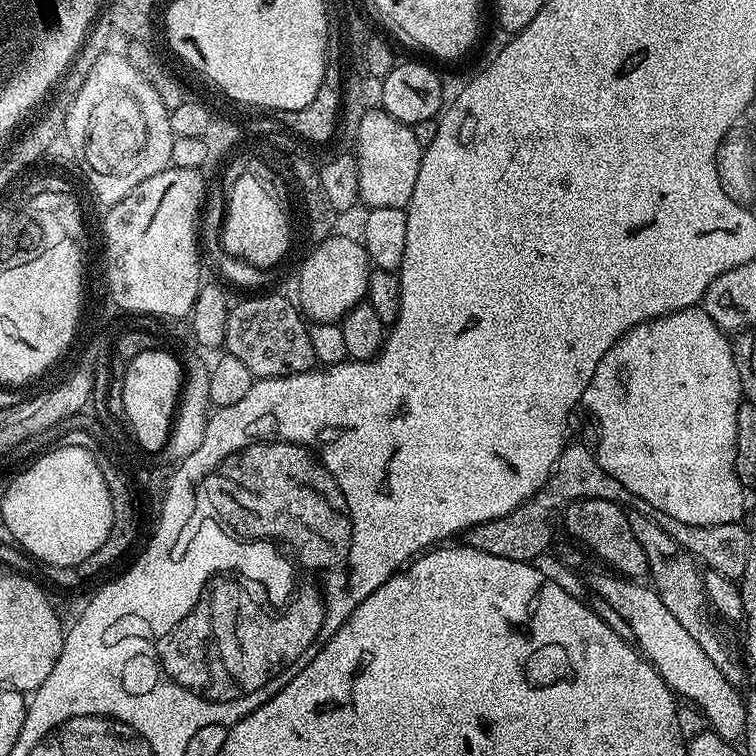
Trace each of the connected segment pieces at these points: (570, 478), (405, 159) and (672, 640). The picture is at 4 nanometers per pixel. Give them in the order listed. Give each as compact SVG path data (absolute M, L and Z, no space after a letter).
M567 443L559 460L543 488L536 495L520 507L516 507L502 518L494 518L488 522L479 523L469 528L464 534L465 545L469 548L481 550L494 557L509 558L515 561L531 563L538 555L545 553L552 544L552 512L561 511L580 499L596 499L610 501L650 518L661 527L688 553L710 569L720 572L724 577L733 580L741 579L746 568L746 558L749 554L749 534L747 527L739 521L720 523L718 526L693 526L671 517L665 511L659 511L656 506L627 490L622 482L605 471L596 459L593 449L582 444Z
M376 107L367 112L357 128L355 158L358 162L358 190L360 200L368 208L394 206L407 209L414 194L414 182L418 182L418 170L422 149L414 138L411 127L398 118Z
M640 582L620 583L624 584L612 584L602 589L600 596L624 619L625 626L632 631L631 639L644 659L655 666L666 686L681 701L689 700L700 707L711 731L717 732L723 740L739 741L746 726L746 700L741 693L740 696L736 693L739 692L737 685L728 684L726 678L722 678L722 670L718 670L718 666L714 666L714 662L702 654L702 646L698 646L698 642L686 634L678 618L666 610L666 602L662 602L657 592L648 586L643 588Z

